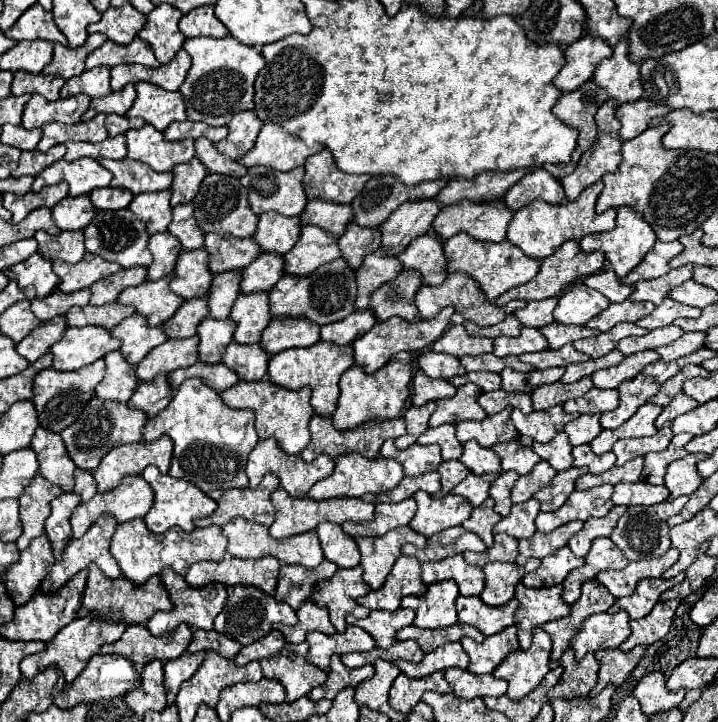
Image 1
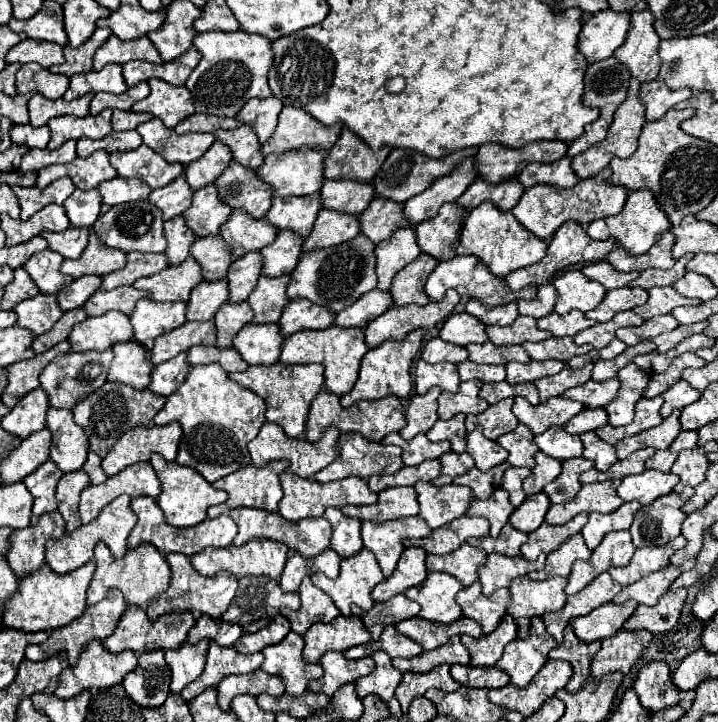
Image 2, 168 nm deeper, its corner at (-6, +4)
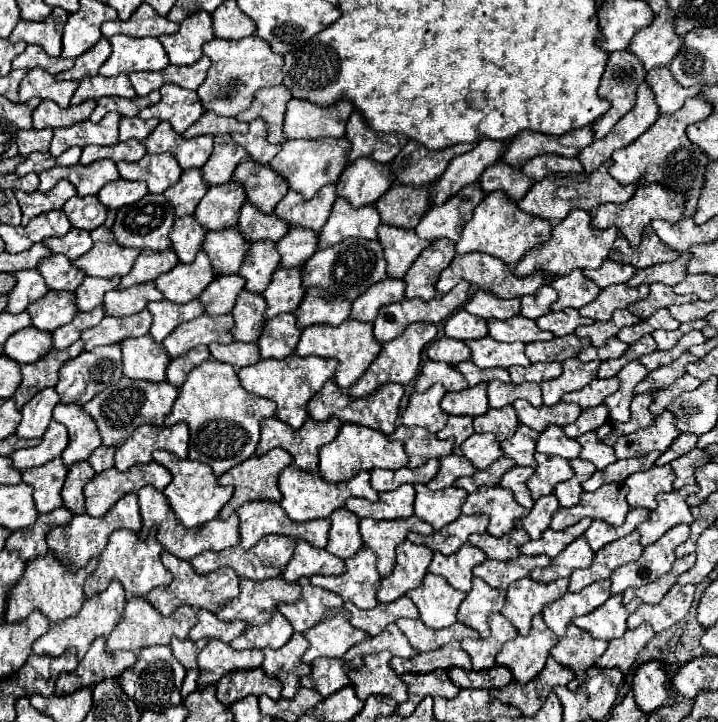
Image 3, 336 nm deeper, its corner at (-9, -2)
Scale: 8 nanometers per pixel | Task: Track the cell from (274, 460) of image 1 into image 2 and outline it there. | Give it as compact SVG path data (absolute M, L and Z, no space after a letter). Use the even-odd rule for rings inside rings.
M265 422L261 432L257 434L257 438L249 442L249 454L251 454L251 460L253 460L253 464L257 468L261 468L261 466L265 466L269 462L275 462L275 460L289 460L291 470L297 476L311 480L313 474L317 474L321 468L329 466L337 458L337 440L339 440L339 430L337 428L329 428L317 444L309 444L305 438L289 438L283 432L281 426Z

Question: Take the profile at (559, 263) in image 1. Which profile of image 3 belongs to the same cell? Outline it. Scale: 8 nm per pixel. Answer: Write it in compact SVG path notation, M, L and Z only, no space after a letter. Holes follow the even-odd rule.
M578 208L574 212L570 212L570 216L566 216L566 220L562 220L562 224L554 226L552 238L546 244L542 244L542 248L534 248L534 252L528 252L522 258L522 262L516 264L514 274L530 276L534 270L544 270L552 276L560 276L560 274L572 272L574 268L580 268L580 270L598 268L608 258L608 252L610 252L614 240L618 238L618 230L616 228L596 230L596 228L592 228L590 222L592 222L590 212L582 212Z

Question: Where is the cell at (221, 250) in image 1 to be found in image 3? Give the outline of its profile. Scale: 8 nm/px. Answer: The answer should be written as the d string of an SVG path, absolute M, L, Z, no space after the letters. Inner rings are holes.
M246 200L240 210L238 226L248 242L256 242L264 238L278 242L290 230L290 224L286 224L286 220L278 218L274 212L272 214L260 212L254 204L250 204L250 200Z

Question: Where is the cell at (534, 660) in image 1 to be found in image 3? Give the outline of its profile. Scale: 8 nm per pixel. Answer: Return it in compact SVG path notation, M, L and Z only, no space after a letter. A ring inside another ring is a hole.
M536 614L532 618L530 632L526 636L518 634L516 640L506 642L496 656L496 664L510 668L514 680L526 684L540 674L546 664L546 658L550 656L552 646L556 644L558 636L554 636L554 632L546 626L542 614Z

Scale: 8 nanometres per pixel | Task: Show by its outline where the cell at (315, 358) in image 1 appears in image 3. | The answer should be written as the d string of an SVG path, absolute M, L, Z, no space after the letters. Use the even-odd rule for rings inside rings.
M344 320L340 326L330 326L330 324L316 324L310 328L302 330L300 342L296 346L296 354L298 356L320 356L320 358L336 358L338 360L338 372L334 376L336 384L340 388L350 388L368 368L368 364L372 364L372 360L378 356L382 344L378 344L378 340L374 340L372 334L372 322L358 322L358 320Z

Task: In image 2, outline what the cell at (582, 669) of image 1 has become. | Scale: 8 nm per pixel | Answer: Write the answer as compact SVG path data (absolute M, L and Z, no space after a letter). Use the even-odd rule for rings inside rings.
M567 626L565 630L565 640L561 646L553 648L549 652L549 658L555 658L555 660L567 660L571 666L573 666L573 676L571 680L567 682L565 690L567 692L577 692L581 690L581 686L591 678L591 660L593 656L597 654L597 650L601 648L599 642L591 642L591 644L585 644L581 642L571 626Z

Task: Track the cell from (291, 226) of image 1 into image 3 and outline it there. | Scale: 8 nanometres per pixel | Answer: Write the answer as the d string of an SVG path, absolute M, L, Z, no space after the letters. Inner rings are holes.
M328 184L326 188L320 188L310 200L298 196L298 192L288 192L278 202L274 212L278 214L278 218L290 224L320 232L330 216L334 200L336 200L336 184Z

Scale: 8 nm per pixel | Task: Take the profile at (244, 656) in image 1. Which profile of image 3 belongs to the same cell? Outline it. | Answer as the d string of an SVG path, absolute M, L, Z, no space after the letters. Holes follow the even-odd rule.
M274 610L272 618L262 624L262 626L246 626L242 636L236 636L230 646L236 650L246 650L246 648L282 648L290 636L294 634L292 624L278 612Z

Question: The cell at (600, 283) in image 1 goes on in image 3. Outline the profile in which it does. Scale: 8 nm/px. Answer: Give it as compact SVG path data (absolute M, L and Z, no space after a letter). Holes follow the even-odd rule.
M606 260L600 268L596 270L586 270L584 274L594 280L600 288L606 288L610 284L622 284L622 282L628 282L632 276L634 276L636 268L630 266L630 264L618 264L614 260Z

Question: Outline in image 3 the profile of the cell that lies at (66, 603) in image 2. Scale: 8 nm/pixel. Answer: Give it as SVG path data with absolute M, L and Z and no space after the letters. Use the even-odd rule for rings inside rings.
M48 552L44 558L30 560L26 564L26 572L22 574L22 578L18 580L18 584L12 588L12 592L8 596L4 618L8 622L20 622L32 610L44 612L48 616L48 620L52 620L52 622L60 622L60 620L64 620L68 616L74 616L82 608L82 602L86 598L84 592L82 592L82 584L94 572L96 562L98 562L98 558L94 556L94 560L88 560L86 568L80 568L78 572L72 572L52 552Z

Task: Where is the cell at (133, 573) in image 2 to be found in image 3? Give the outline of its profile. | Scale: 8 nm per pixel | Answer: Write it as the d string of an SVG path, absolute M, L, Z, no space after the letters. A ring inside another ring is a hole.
M156 528L150 530L150 534L146 536L146 540L142 540L138 536L138 532L130 532L130 530L114 530L108 538L108 546L104 548L104 552L98 558L98 566L92 572L92 576L84 582L84 594L86 596L94 596L102 590L108 588L108 584L116 578L122 582L128 598L130 596L146 596L152 588L156 586L168 586L172 576L170 572L162 566L160 562L160 552L162 552L162 544L156 538Z

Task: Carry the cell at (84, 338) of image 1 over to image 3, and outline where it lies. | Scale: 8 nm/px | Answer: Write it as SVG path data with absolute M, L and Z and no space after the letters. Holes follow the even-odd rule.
M144 308L138 314L132 316L106 316L98 326L86 330L82 334L82 340L86 342L86 350L92 350L96 346L106 346L106 344L116 344L122 342L124 338L136 338L136 336L144 336L150 330L152 324L152 316L150 312Z

